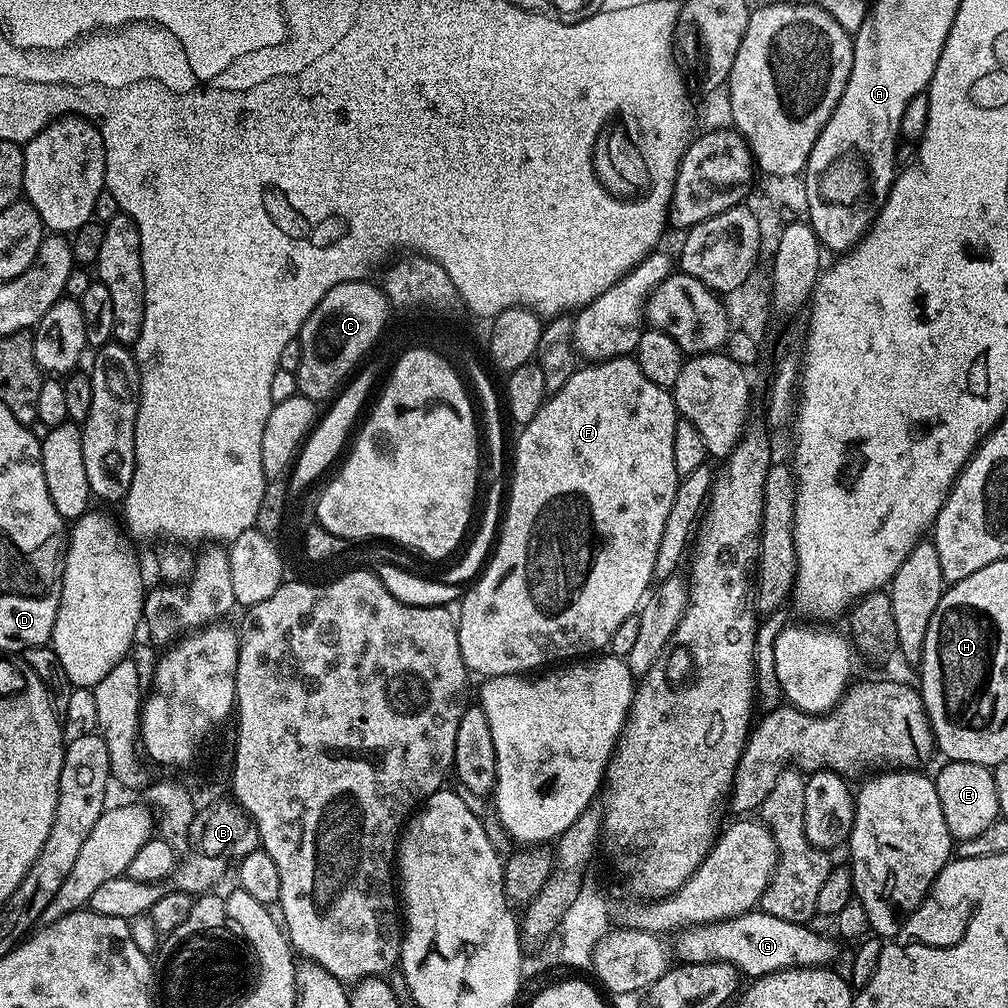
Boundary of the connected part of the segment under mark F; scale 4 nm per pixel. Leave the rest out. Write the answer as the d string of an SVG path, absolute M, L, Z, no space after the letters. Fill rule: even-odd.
M616 356L612 360L598 360L577 367L570 382L555 389L544 401L538 414L534 414L534 418L530 418L530 422L519 429L516 461L513 464L511 461L510 464L512 489L508 492L508 502L506 498L495 545L482 571L471 581L458 604L458 646L462 650L462 658L469 673L476 675L477 672L480 678L518 676L557 662L591 657L611 645L614 630L618 630L618 626L622 626L626 618L637 615L654 584L654 564L662 542L662 530L666 530L666 517L670 515L670 506L674 506L674 494L682 479L674 466L674 426L677 419L678 413L671 391L650 382L650 378L642 374L638 362L632 356Z

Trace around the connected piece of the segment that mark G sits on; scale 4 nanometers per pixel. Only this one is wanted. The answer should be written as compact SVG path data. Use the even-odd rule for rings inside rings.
M759 910L744 912L741 916L736 916L733 920L720 920L717 924L700 924L694 928L690 928L679 933L680 936L680 952L678 948L678 956L683 963L686 964L705 964L706 962L726 962L736 967L737 972L743 974L748 978L755 978L757 976L765 976L771 972L781 972L787 968L823 968L825 966L835 965L836 955L839 954L840 948L828 936L819 936L818 933L812 929L808 924L795 924L794 922L786 922L782 918L774 918L774 914L766 914Z

